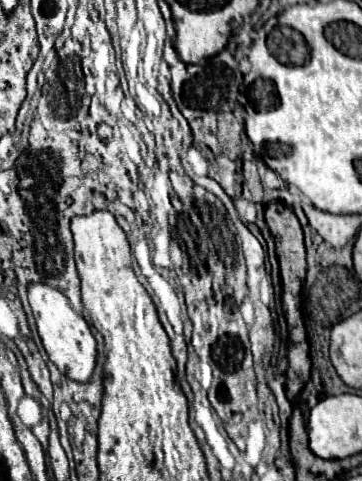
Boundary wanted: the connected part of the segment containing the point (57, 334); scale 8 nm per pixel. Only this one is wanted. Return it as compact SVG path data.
M31 283L27 287L29 305L33 309L33 317L37 323L37 333L43 341L43 347L49 355L49 359L57 365L57 369L67 375L73 381L89 381L93 367L95 367L95 355L97 355L97 343L95 337L87 325L87 321L75 313L67 297L63 293L47 283Z

